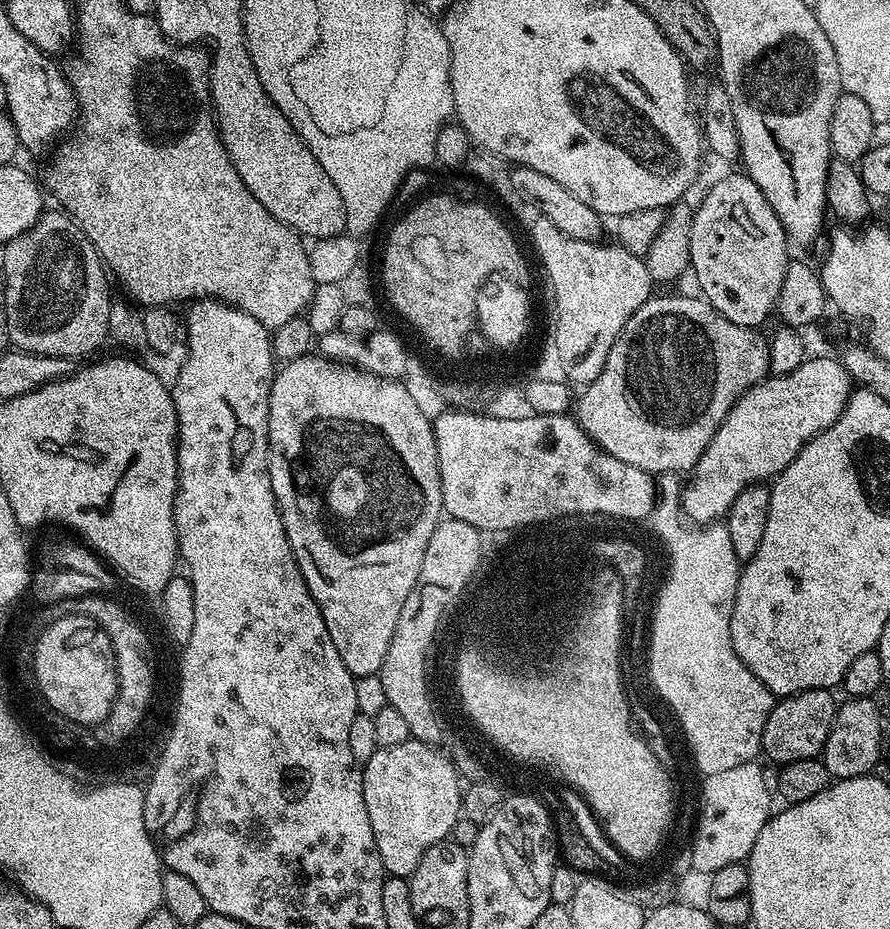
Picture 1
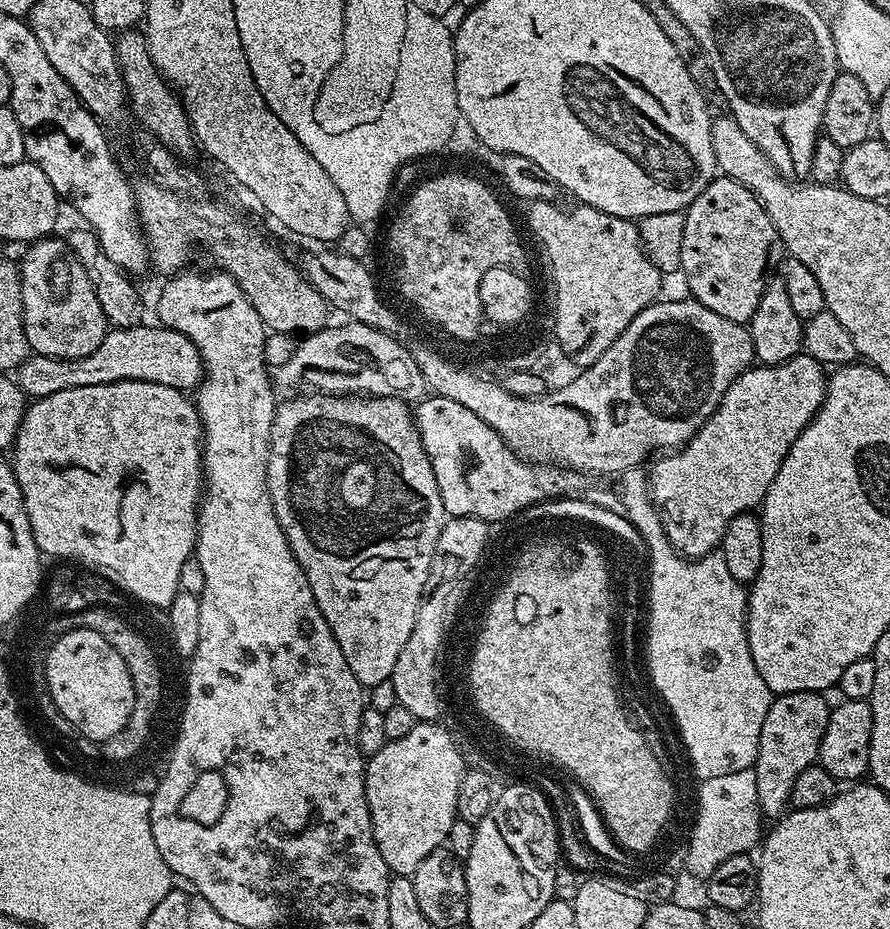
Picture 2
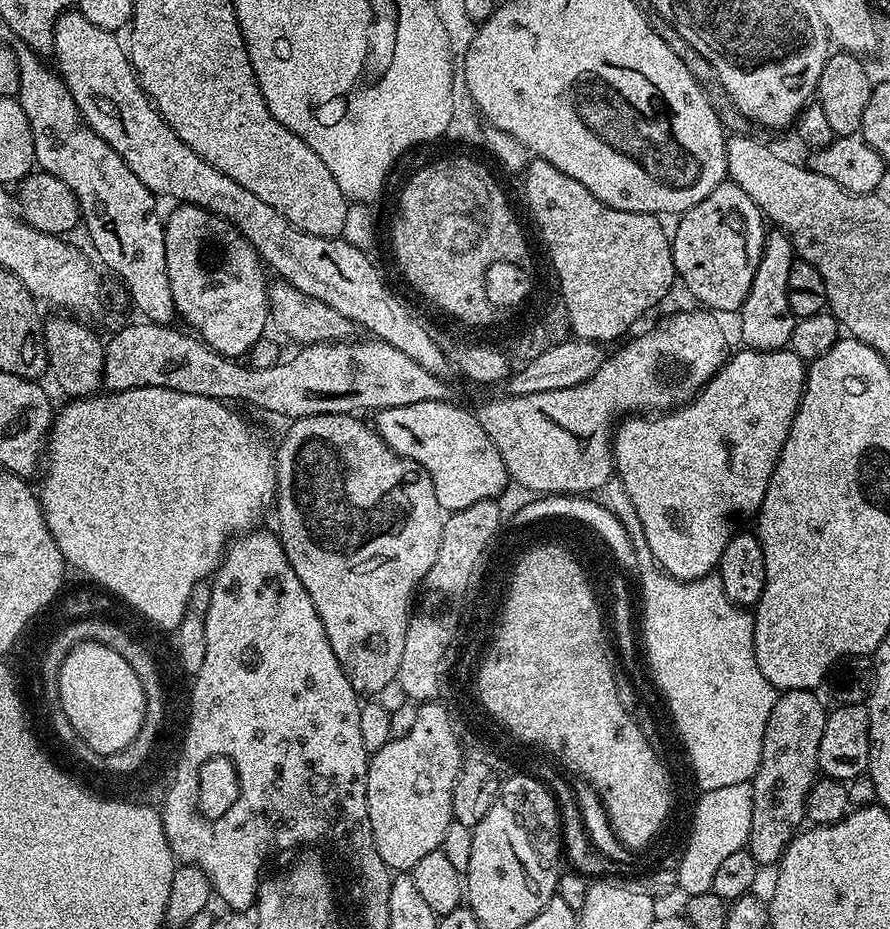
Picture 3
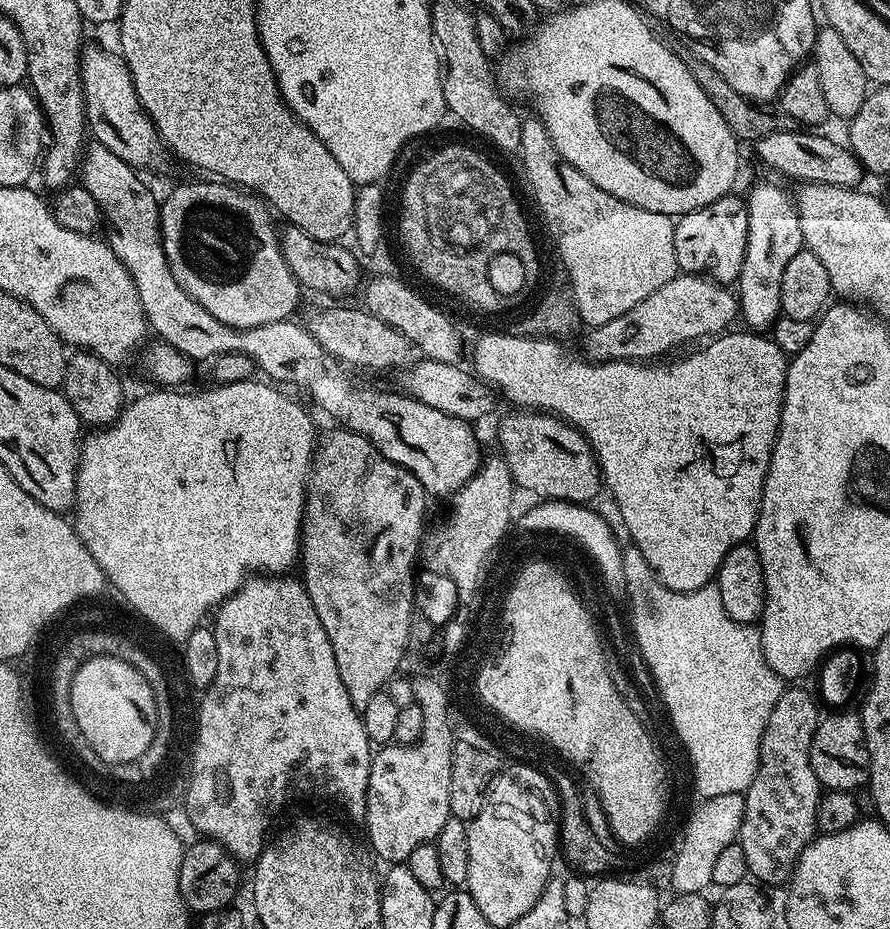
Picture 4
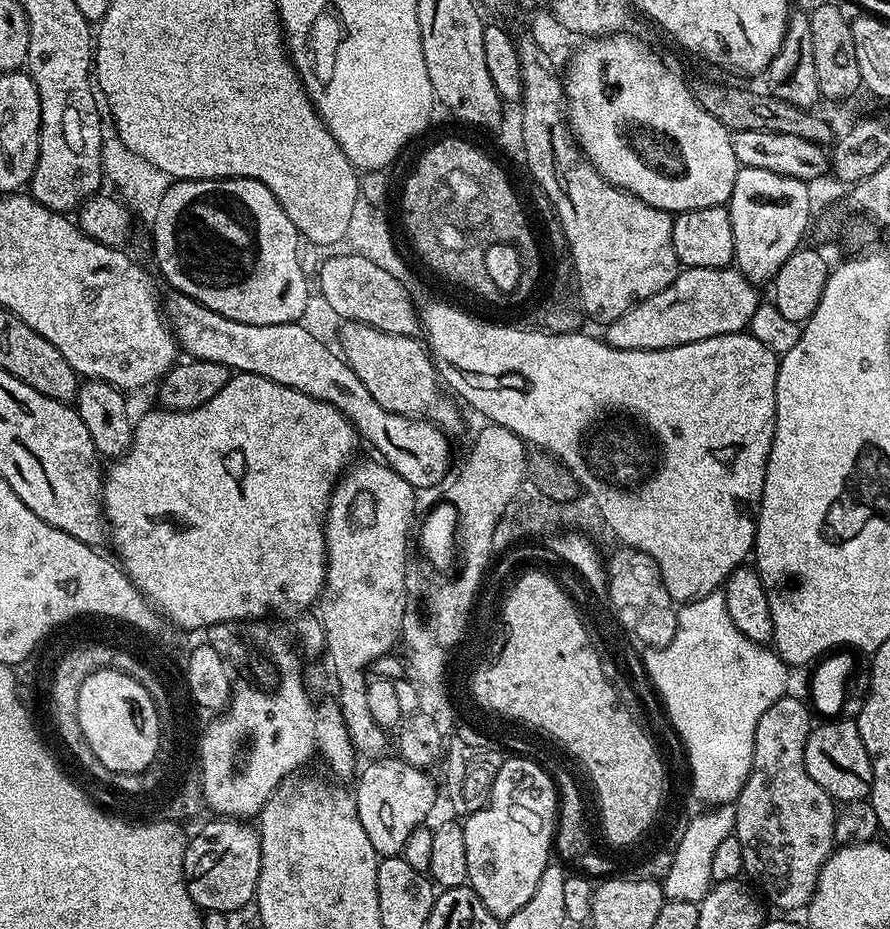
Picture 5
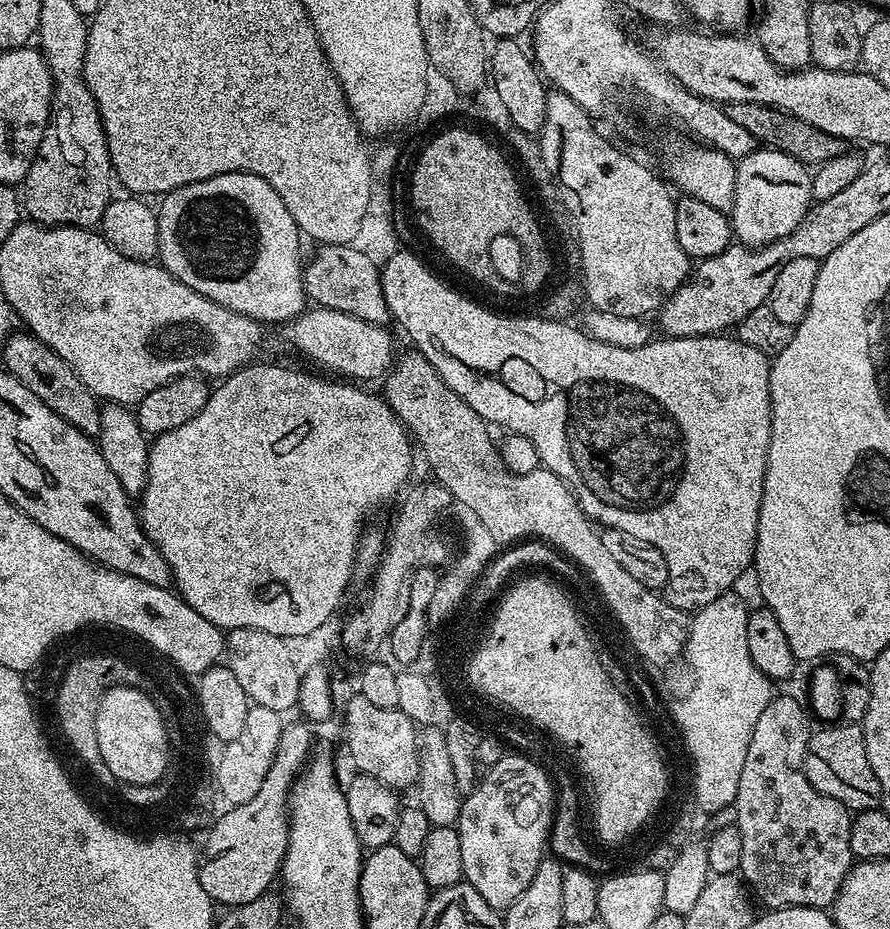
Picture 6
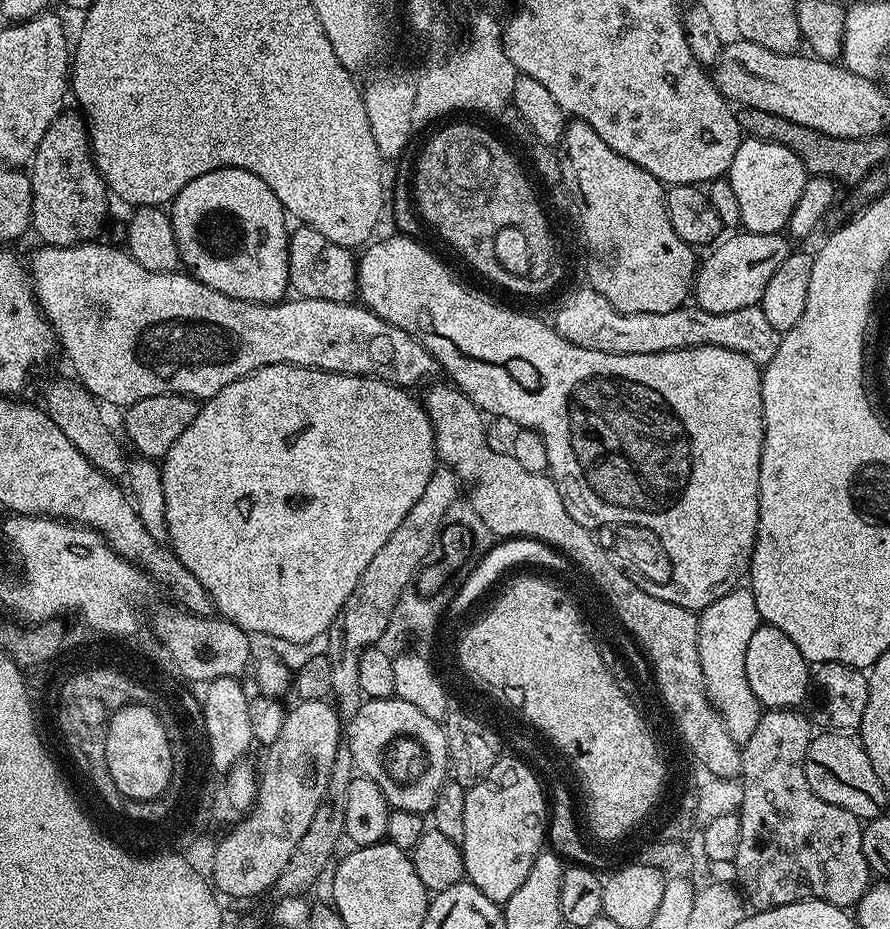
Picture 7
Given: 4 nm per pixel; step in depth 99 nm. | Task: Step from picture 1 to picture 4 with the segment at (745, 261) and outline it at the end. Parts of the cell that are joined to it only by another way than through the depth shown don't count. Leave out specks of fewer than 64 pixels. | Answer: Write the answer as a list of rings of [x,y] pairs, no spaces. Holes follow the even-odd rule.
[[[729,194],[710,202],[710,206],[702,206],[698,210],[688,212],[675,221],[674,254],[679,271],[684,274],[707,276],[718,284],[732,286],[739,281],[742,262],[746,258],[746,234],[748,233],[748,206],[736,194]]]

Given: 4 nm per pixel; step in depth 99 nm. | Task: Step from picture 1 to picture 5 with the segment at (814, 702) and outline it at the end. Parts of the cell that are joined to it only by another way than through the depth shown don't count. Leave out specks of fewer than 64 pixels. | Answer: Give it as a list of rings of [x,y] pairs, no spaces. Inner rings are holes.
[[[785,694],[778,702],[774,702],[774,706],[770,706],[770,710],[766,710],[766,714],[762,714],[762,718],[758,718],[752,769],[746,778],[746,786],[742,786],[740,796],[735,802],[734,835],[738,842],[742,842],[743,875],[752,876],[751,883],[764,891],[763,899],[768,899],[780,908],[803,909],[814,894],[820,867],[837,847],[834,818],[838,804],[830,794],[826,794],[826,790],[822,790],[822,786],[818,786],[818,782],[814,782],[814,778],[810,778],[806,770],[804,747],[814,727],[813,713],[805,701],[804,705],[798,697],[792,695]]]

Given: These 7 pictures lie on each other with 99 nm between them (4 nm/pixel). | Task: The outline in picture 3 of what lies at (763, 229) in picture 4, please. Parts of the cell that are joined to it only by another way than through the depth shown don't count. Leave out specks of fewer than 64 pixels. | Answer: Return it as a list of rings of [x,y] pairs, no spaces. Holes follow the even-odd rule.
[[[772,230],[767,233],[764,237],[764,249],[762,250],[762,258],[758,262],[758,270],[754,274],[754,282],[750,286],[750,294],[746,294],[746,302],[740,307],[738,313],[738,319],[740,319],[740,336],[744,339],[742,342],[744,348],[753,348],[759,352],[773,352],[779,348],[788,348],[792,343],[792,335],[794,334],[794,326],[796,325],[797,316],[790,310],[790,298],[788,297],[788,279],[790,278],[790,266],[792,265],[794,259],[794,249],[790,238],[785,232],[779,230]]]

